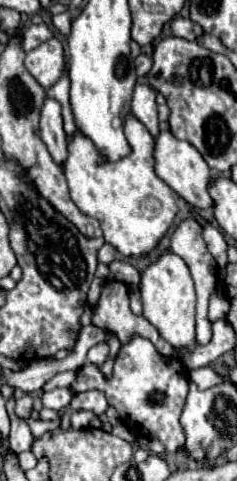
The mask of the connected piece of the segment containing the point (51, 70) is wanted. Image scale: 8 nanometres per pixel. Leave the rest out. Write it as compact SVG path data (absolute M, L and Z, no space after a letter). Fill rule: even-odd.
M49 39L41 43L37 49L29 51L25 57L27 71L37 79L37 83L45 89L55 85L65 69L63 45L59 39Z

